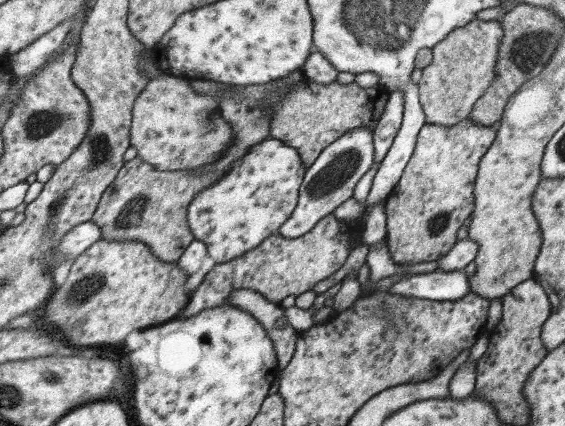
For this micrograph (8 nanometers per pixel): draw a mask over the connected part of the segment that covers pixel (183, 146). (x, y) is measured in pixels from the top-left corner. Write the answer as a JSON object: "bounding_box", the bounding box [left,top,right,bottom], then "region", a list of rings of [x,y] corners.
{"bounding_box":[130,74,233,171],"region":[[[167,74],[150,81],[135,99],[130,143],[157,170],[195,171],[221,158],[233,144],[233,127],[223,119],[217,99],[195,91],[187,78]]]}

